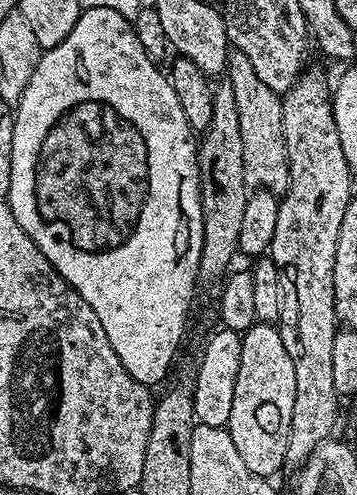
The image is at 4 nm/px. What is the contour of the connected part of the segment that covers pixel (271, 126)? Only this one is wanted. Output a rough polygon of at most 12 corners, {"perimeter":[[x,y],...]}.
{"perimeter":[[244,53],[228,55],[243,171],[251,188],[290,190],[279,92]]}

